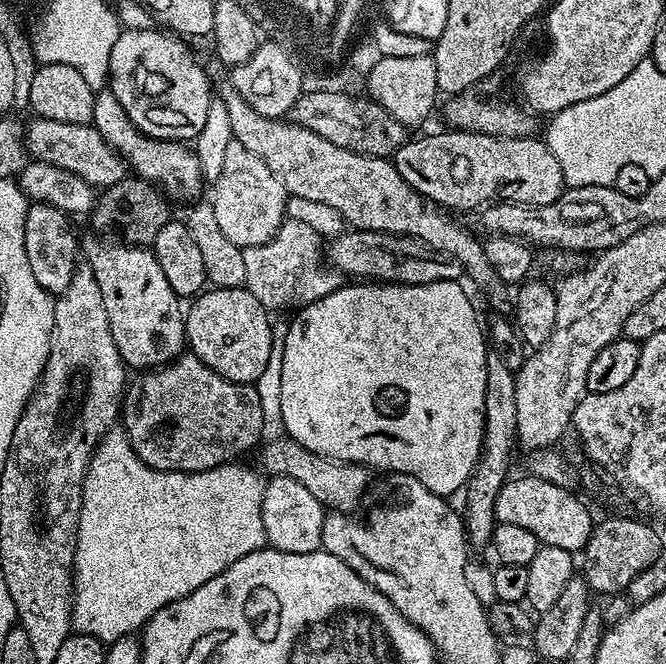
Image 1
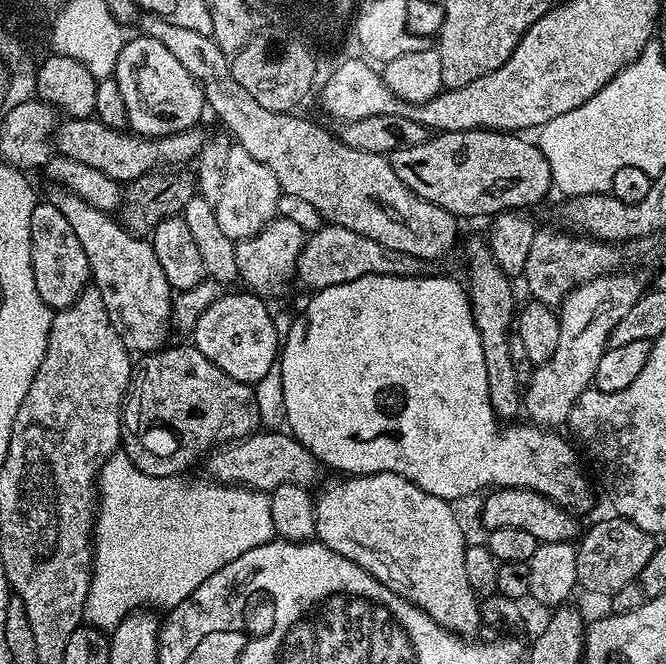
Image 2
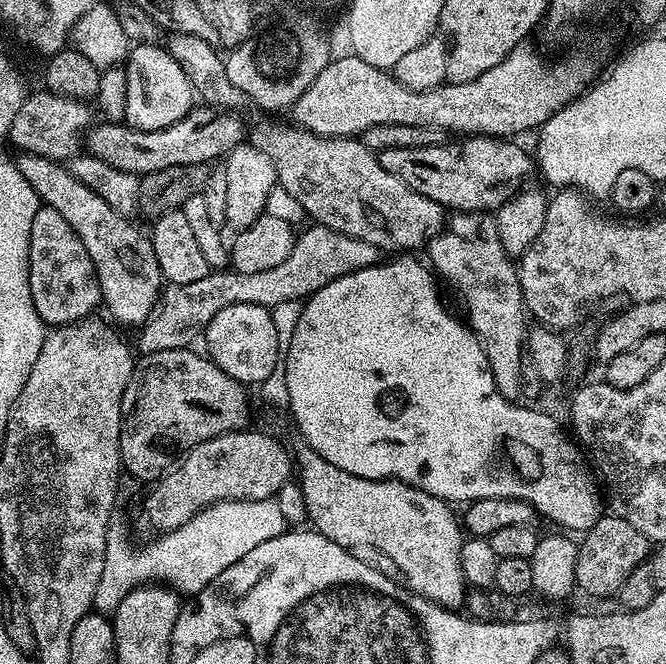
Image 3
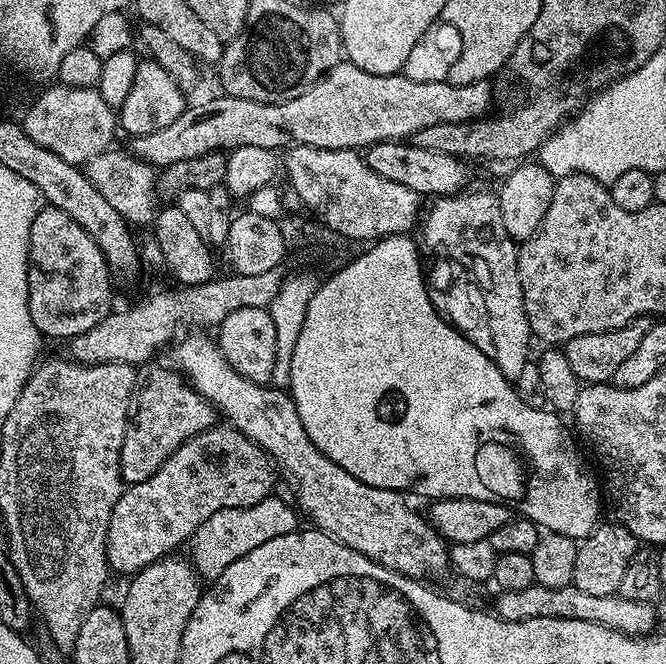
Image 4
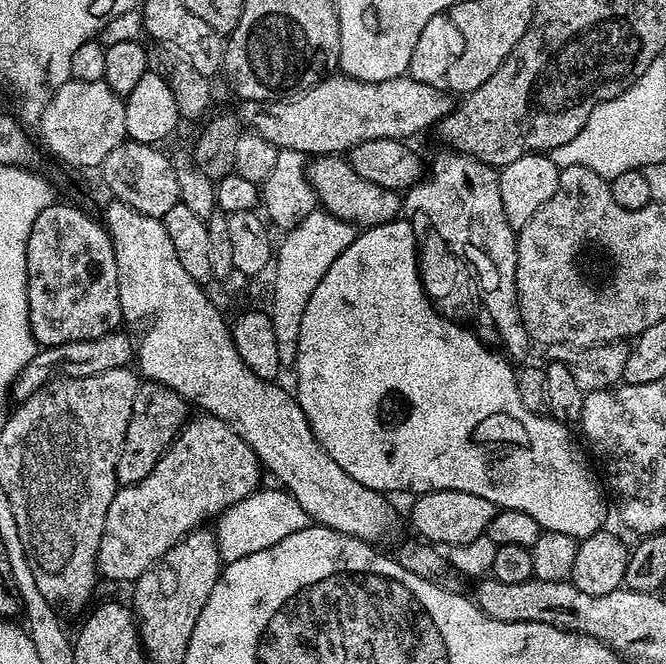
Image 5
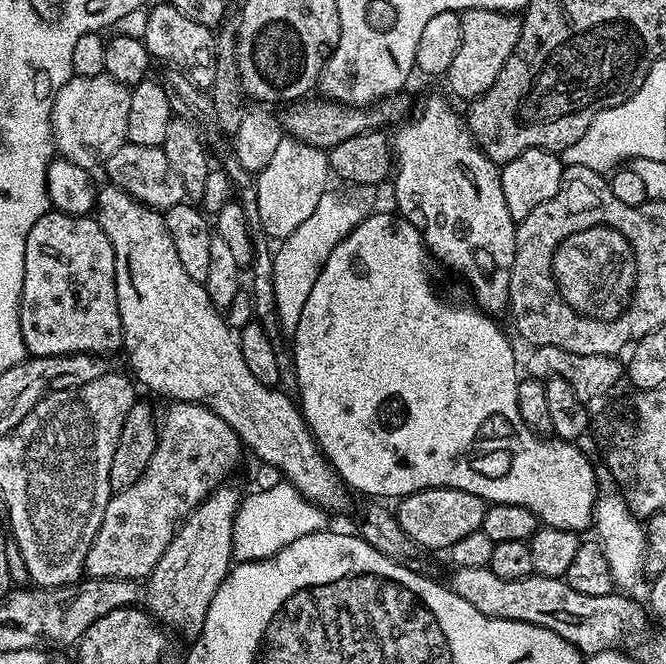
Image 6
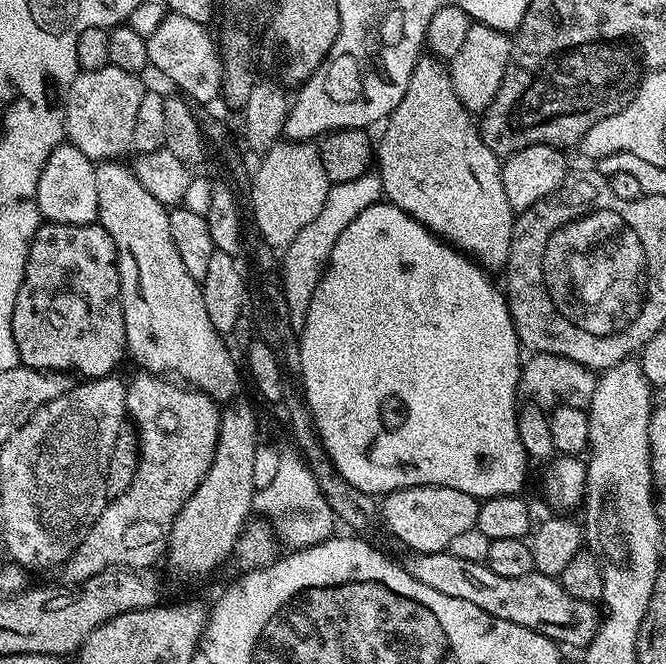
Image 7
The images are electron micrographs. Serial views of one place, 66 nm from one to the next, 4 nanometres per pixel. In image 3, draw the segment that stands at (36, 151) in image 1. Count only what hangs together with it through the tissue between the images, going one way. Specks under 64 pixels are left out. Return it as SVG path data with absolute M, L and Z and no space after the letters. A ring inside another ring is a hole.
M196 106L178 122L174 122L174 126L166 126L162 130L138 130L124 122L100 122L100 125L97 123L95 126L89 127L86 133L86 152L87 155L100 158L102 162L106 162L110 166L118 166L118 170L126 170L139 177L154 174L158 170L167 170L169 166L211 165L213 162L227 157L228 153L233 152L238 145L245 143L244 124L236 116L239 115L232 110Z

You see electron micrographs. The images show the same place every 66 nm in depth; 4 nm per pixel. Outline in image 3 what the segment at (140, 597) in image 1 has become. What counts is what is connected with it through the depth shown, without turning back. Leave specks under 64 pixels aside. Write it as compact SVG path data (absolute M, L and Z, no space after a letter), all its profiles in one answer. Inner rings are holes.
M223 500L204 508L190 522L178 530L165 532L159 538L149 539L148 544L135 548L128 536L117 526L109 527L106 546L106 566L102 570L102 582L96 591L95 607L114 610L126 598L128 592L144 584L161 583L175 588L185 597L198 595L222 570L234 566L238 558L246 558L250 550L278 538L286 530L286 521L278 502L271 500Z

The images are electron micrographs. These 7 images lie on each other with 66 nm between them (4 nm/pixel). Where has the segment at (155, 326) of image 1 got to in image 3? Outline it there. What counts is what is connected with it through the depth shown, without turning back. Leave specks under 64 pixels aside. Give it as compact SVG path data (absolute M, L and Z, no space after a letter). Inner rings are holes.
M20 152L15 157L16 169L30 182L34 194L47 207L58 210L66 222L82 238L82 246L94 262L96 277L100 283L103 307L120 324L139 326L148 323L162 291L162 277L158 258L154 258L152 241L132 225L127 216L118 214L88 186L82 186L74 174L61 161L42 158L38 154Z

